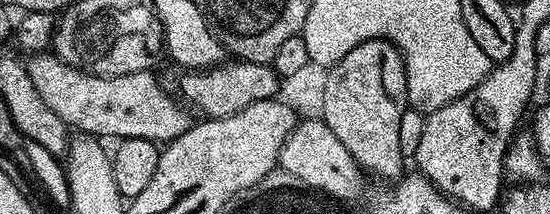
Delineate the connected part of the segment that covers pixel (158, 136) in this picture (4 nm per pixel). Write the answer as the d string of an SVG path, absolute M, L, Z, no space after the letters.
M37 51L30 57L33 58L26 60L24 66L31 83L35 83L35 91L39 91L43 103L78 134L98 139L138 137L168 143L190 127L190 110L176 100L173 102L165 94L164 87L152 77L152 72L100 77L60 61L49 51Z

